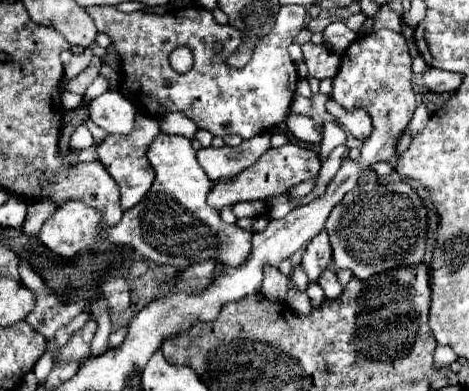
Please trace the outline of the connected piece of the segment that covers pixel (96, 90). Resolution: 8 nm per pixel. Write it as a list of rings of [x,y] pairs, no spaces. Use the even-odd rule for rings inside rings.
[[[96,76],[94,82],[88,86],[86,94],[82,96],[82,104],[84,104],[84,106],[90,104],[90,100],[94,100],[96,96],[100,96],[100,94],[104,94],[104,92],[110,92],[110,90],[112,90],[112,88],[110,88],[108,80],[106,80],[104,76]]]

